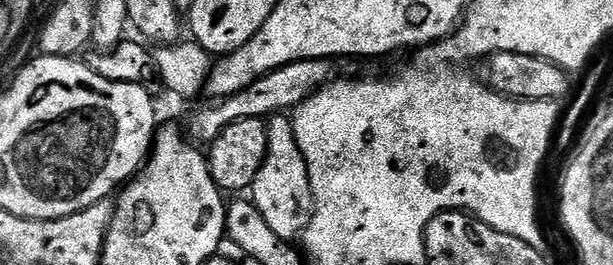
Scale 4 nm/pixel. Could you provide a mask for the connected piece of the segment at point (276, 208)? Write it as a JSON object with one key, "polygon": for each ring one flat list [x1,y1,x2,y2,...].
{"polygon":[[277,114,267,121,268,153,262,162,262,170,254,178,250,189,250,199,256,209,266,218,270,230,278,234,278,238,292,242,303,237,304,229,312,221,312,187,310,174,306,166,306,158,302,158,302,150,298,146,298,138,294,134,294,126,287,115]]}

